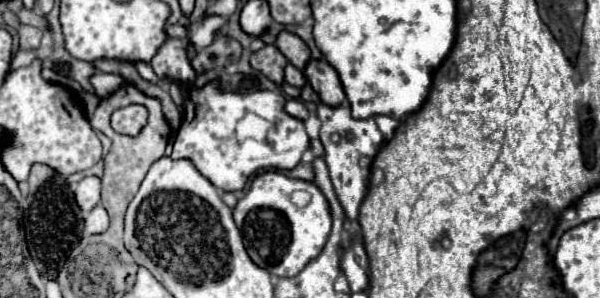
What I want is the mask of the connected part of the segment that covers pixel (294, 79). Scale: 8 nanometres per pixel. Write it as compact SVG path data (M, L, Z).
M291 63L285 67L285 81L289 85L293 85L293 87L299 87L299 89L303 89L303 85L307 83L305 81L305 75L299 69L295 69Z

